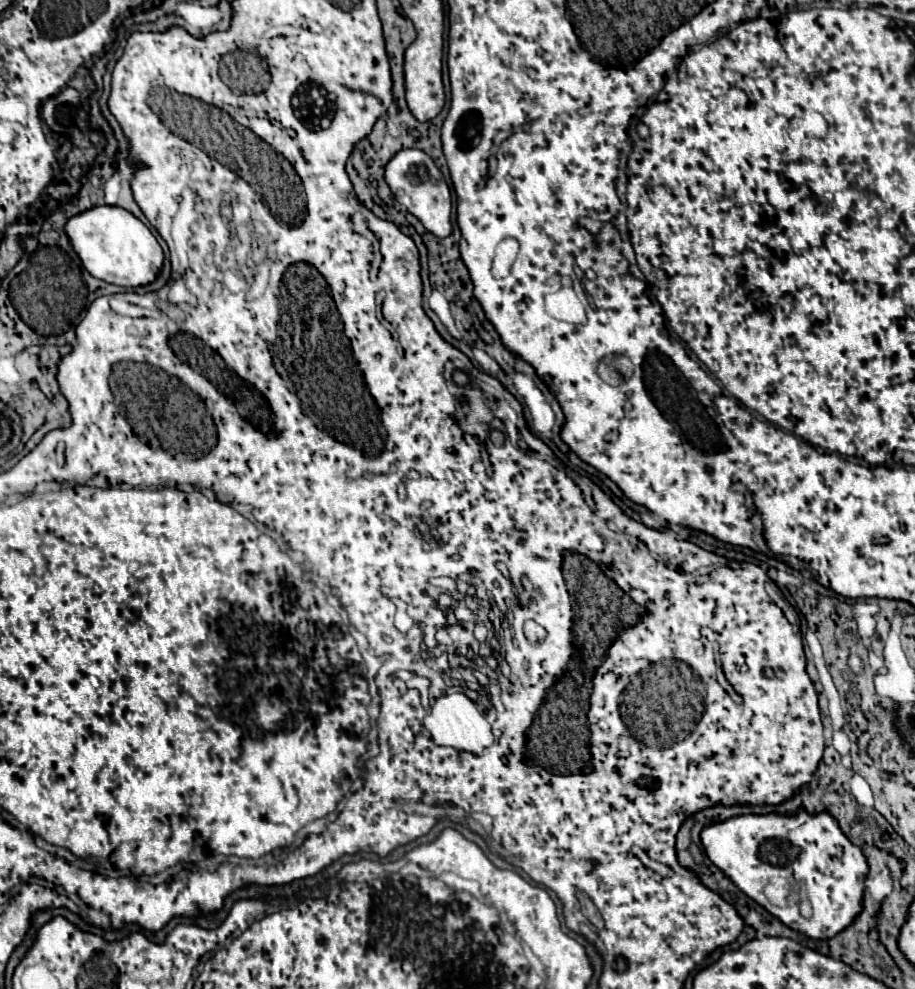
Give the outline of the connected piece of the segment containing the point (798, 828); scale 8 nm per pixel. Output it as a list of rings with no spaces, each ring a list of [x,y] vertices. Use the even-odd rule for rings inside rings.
[[[798,811],[794,817],[780,815],[740,815],[724,823],[708,825],[702,831],[702,845],[708,859],[732,879],[732,883],[742,889],[750,899],[764,907],[770,915],[782,921],[786,927],[800,931],[810,939],[830,939],[842,929],[846,929],[852,919],[860,913],[864,879],[868,873],[862,849],[852,845],[848,837],[840,831],[838,823],[830,815],[806,815]],[[802,901],[810,903],[810,913],[802,913]]]

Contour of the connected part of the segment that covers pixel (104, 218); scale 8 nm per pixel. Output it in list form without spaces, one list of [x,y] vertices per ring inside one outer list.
[[[92,207],[84,213],[70,217],[64,225],[64,233],[76,255],[80,257],[84,269],[106,283],[122,287],[138,287],[152,283],[162,269],[162,247],[158,245],[152,231],[136,219],[130,211],[122,207]]]

